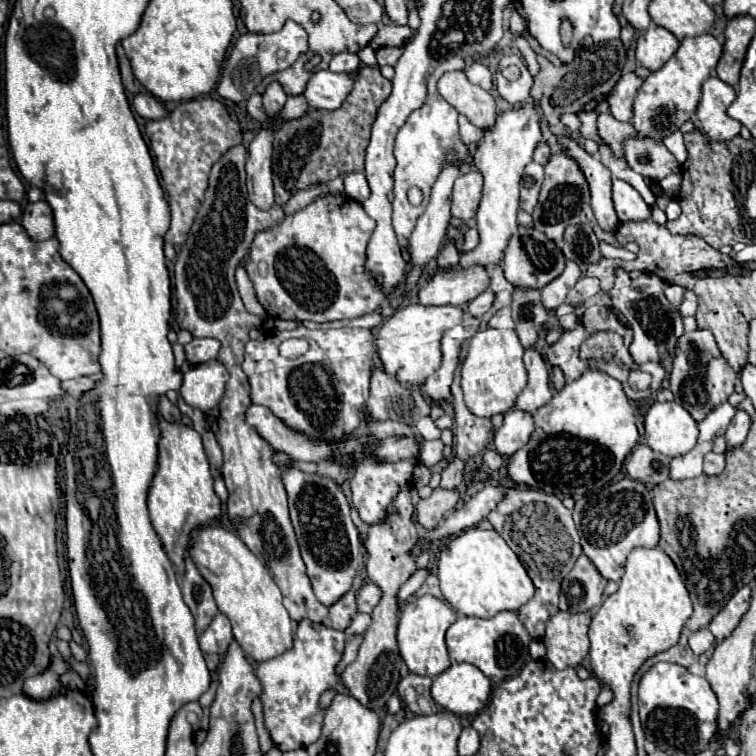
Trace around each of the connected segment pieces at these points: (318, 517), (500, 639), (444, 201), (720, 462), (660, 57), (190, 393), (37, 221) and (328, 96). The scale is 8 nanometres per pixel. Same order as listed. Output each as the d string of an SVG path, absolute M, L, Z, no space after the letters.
M289 469L283 475L283 483L289 497L289 511L301 547L301 557L307 565L307 575L313 583L317 599L329 607L351 589L363 555L363 541L357 527L353 525L349 501L333 479L327 479L317 473Z
M499 611L491 619L479 617L459 617L447 629L447 649L449 657L457 663L471 663L479 667L489 679L509 679L521 671L529 661L529 633L519 621L515 611Z
M451 159L451 161L447 161L447 163L443 165L443 169L441 169L441 173L439 173L439 177L437 177L437 183L435 183L433 189L431 189L429 205L427 205L425 213L419 217L415 231L411 233L409 249L411 249L413 269L411 269L411 275L409 275L407 281L405 281L407 291L411 291L411 289L415 287L415 283L417 283L417 279L419 279L419 275L421 275L423 265L425 265L429 259L437 257L437 253L439 253L439 249L441 249L441 243L443 243L443 239L445 239L445 233L447 233L447 227L449 227L449 219L451 219L451 213L449 213L449 209L451 209L451 189L453 189L455 177L459 177L459 175L461 175L461 163L459 163L459 159Z
M707 455L705 457L705 473L707 475L717 475L725 467L725 457L723 455Z
M651 23L649 29L645 29L637 39L635 57L649 71L657 71L675 55L677 47L679 41L673 33L669 33L665 27Z
M207 361L203 365L191 367L183 375L183 385L179 389L183 401L191 407L197 407L201 411L209 411L217 407L225 393L227 385L227 369L219 361Z
M37 201L37 203L29 203L23 209L23 217L21 217L21 225L25 227L27 235L33 241L45 241L51 239L55 235L55 227L53 227L53 211L45 201Z
M317 71L307 83L305 89L305 99L313 109L327 109L335 111L343 105L345 97L353 89L353 75L349 73L331 73L327 71Z

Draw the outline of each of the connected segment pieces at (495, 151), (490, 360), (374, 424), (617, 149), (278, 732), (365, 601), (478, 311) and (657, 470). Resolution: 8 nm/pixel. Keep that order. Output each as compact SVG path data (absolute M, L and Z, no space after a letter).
M525 103L519 109L507 109L497 115L495 125L483 129L483 139L477 143L473 153L473 163L485 177L483 197L475 215L475 223L481 235L479 245L461 255L459 265L463 269L471 265L499 263L507 247L509 237L517 231L517 209L519 209L519 183L527 163L533 159L533 151L541 141L541 121L543 113L537 103Z
M487 327L477 331L469 341L467 357L461 365L461 387L465 403L471 413L479 417L491 417L495 413L505 413L513 407L517 395L527 385L527 373L523 367L523 345L515 329L493 329Z
M369 421L369 427L371 435L375 435L377 439L383 439L387 435L415 435L409 425L397 421Z
M599 113L597 115L597 133L603 139L603 143L615 153L615 157L623 159L623 141L627 137L635 137L635 127L627 121L615 121L611 113Z
M303 619L295 627L293 651L283 653L259 665L257 677L263 687L261 703L265 713L265 727L271 733L273 743L281 751L305 749L311 743L315 743L319 739L323 723L323 711L319 709L319 695L329 687L335 687L341 693L347 691L339 683L339 677L335 675L335 665L343 655L345 641L347 637L343 631Z
M365 583L357 595L357 611L371 613L373 607L379 603L379 597L381 597L381 589L373 583Z
M487 289L487 291L483 291L479 297L475 297L475 299L469 303L467 311L469 311L469 315L471 315L471 317L481 319L481 317L483 317L483 313L485 313L485 311L489 311L491 303L493 303L493 291L489 291L489 289Z
M647 445L633 447L625 467L631 479L645 485L659 485L659 481L665 481L669 477L669 459L661 453L655 453Z

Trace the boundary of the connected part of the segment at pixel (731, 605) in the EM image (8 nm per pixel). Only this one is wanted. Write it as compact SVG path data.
M745 585L745 587L741 587L741 589L729 599L729 603L713 617L713 621L709 623L709 631L715 635L717 641L723 641L725 637L731 635L731 631L739 625L741 617L747 613L749 601L751 601L751 587Z

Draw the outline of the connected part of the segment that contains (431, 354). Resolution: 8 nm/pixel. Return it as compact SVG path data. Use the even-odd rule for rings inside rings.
M411 303L397 309L395 315L385 319L375 333L383 369L403 385L423 385L425 379L433 375L441 365L441 347L439 347L441 335L449 327L459 325L461 319L463 319L463 309L453 305L429 307L429 305Z

